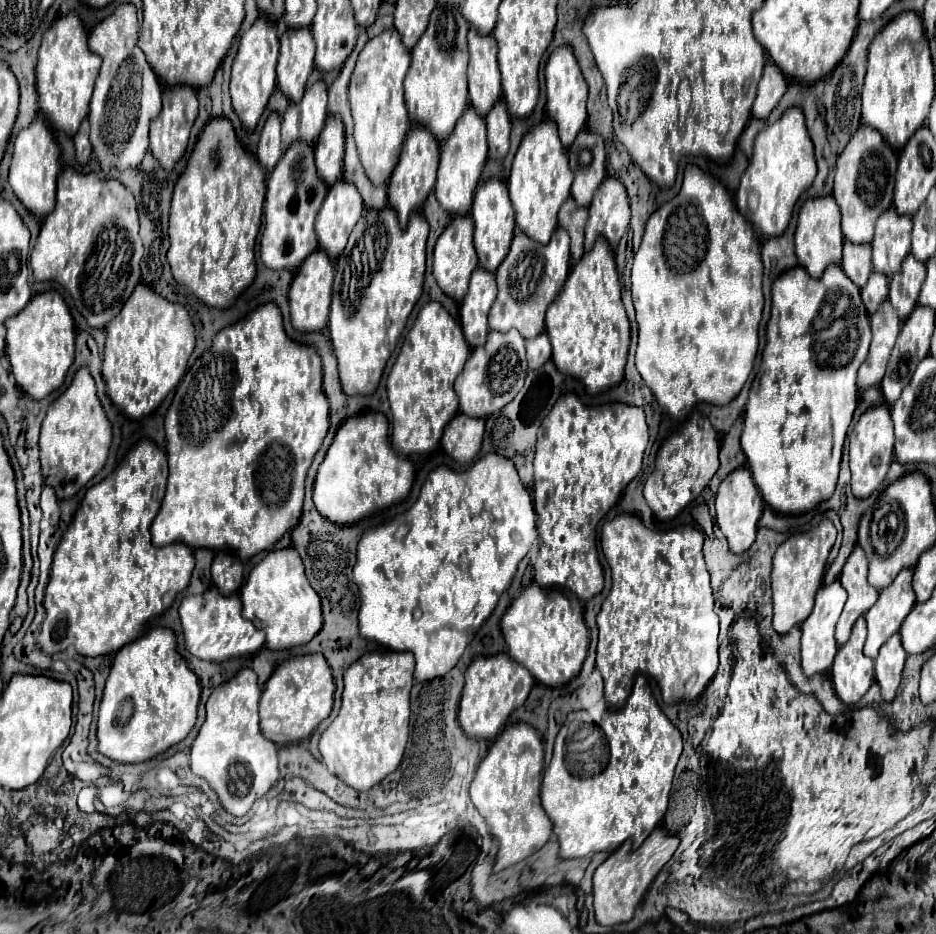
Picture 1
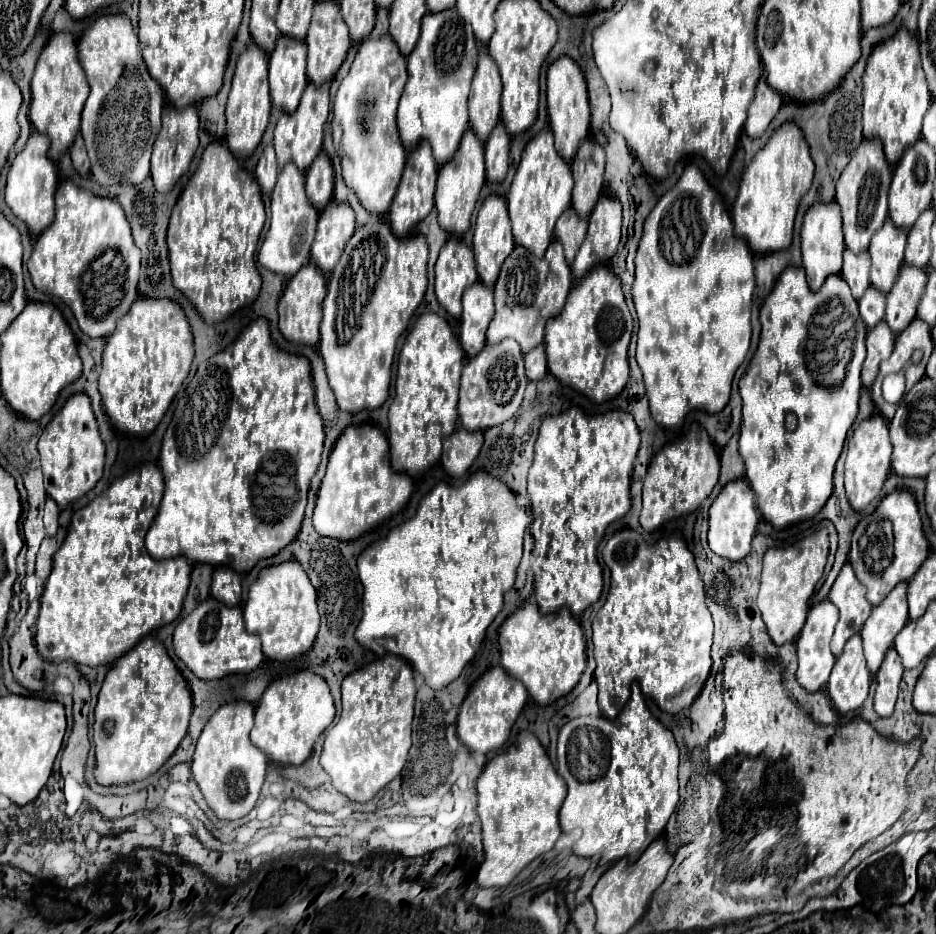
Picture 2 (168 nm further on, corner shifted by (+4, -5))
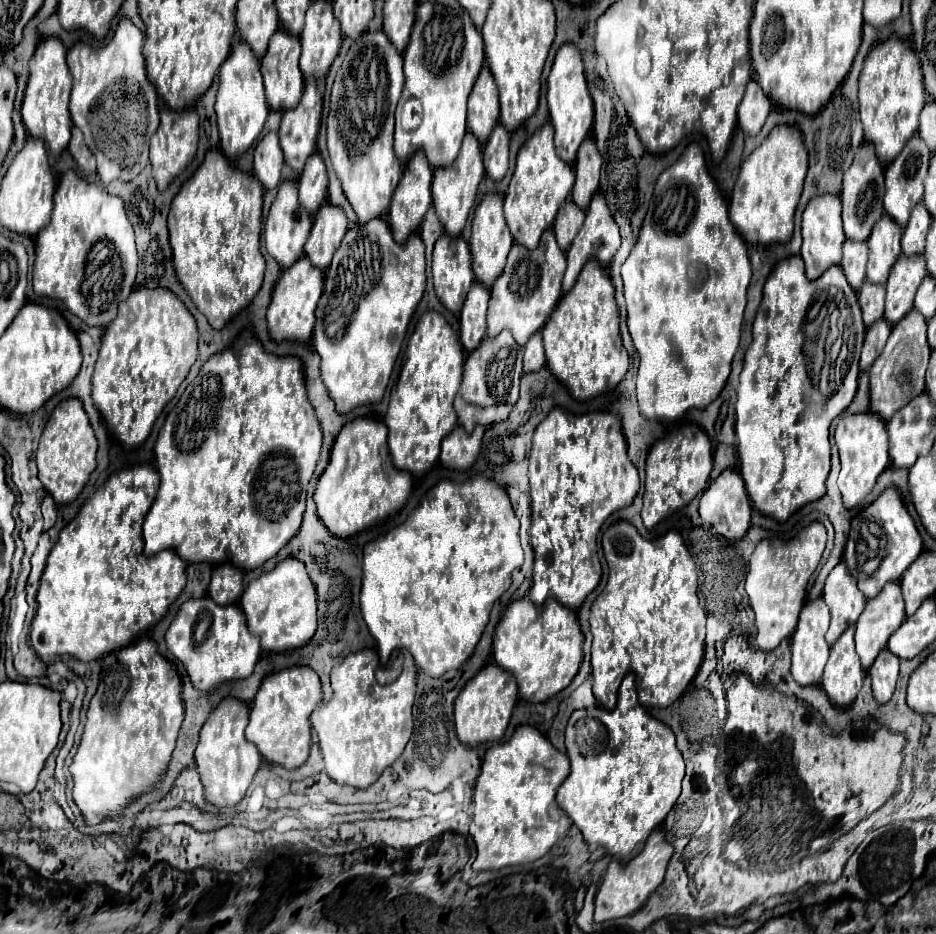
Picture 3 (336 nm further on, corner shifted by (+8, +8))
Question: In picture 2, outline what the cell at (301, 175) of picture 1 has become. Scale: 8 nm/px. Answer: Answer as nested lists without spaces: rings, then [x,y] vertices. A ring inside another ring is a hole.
[[[288,162],[278,174],[276,188],[272,192],[272,220],[266,232],[266,238],[258,250],[258,262],[270,272],[292,276],[306,262],[310,262],[310,246],[314,240],[318,222],[318,210],[310,206],[304,192],[304,172],[300,172],[294,162]]]

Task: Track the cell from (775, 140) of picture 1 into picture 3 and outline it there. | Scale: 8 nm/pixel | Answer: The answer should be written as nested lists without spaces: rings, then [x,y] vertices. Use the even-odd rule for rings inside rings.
[[[778,125],[744,161],[730,199],[730,221],[750,243],[786,243],[794,229],[794,211],[808,171],[808,151],[794,125]]]

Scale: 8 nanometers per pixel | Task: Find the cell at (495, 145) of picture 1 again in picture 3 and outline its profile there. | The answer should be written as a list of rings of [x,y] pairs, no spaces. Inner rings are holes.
[[[498,123],[492,129],[492,135],[488,137],[488,141],[484,145],[486,175],[494,181],[502,179],[508,169],[508,141],[510,141],[510,133],[506,131],[506,127],[502,123]]]

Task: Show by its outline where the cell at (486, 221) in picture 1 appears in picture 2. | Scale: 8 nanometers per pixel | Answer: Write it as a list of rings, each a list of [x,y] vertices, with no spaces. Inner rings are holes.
[[[492,194],[488,196],[476,216],[476,228],[474,228],[474,256],[476,256],[476,270],[480,276],[480,282],[484,286],[494,286],[498,278],[498,270],[502,268],[502,262],[508,258],[508,254],[514,250],[514,238],[510,228],[510,218],[506,210],[506,200]]]

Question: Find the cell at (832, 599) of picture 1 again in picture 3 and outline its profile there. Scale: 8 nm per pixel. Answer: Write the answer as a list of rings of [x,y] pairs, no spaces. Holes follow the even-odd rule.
[[[822,597],[806,601],[800,613],[800,621],[798,627],[790,639],[790,647],[792,647],[792,677],[798,685],[816,685],[822,679],[822,671],[826,667],[828,661],[828,643],[824,639],[826,629],[828,629],[828,621],[830,621],[830,613],[828,613],[828,605]]]

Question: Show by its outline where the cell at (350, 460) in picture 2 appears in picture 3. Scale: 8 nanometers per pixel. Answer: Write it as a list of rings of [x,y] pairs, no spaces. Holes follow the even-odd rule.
[[[356,417],[342,427],[338,441],[334,441],[330,463],[314,491],[314,503],[320,521],[336,537],[350,537],[400,511],[406,503],[412,489],[412,475],[392,465],[392,457],[386,449],[386,435],[388,429],[384,421],[374,417]]]

